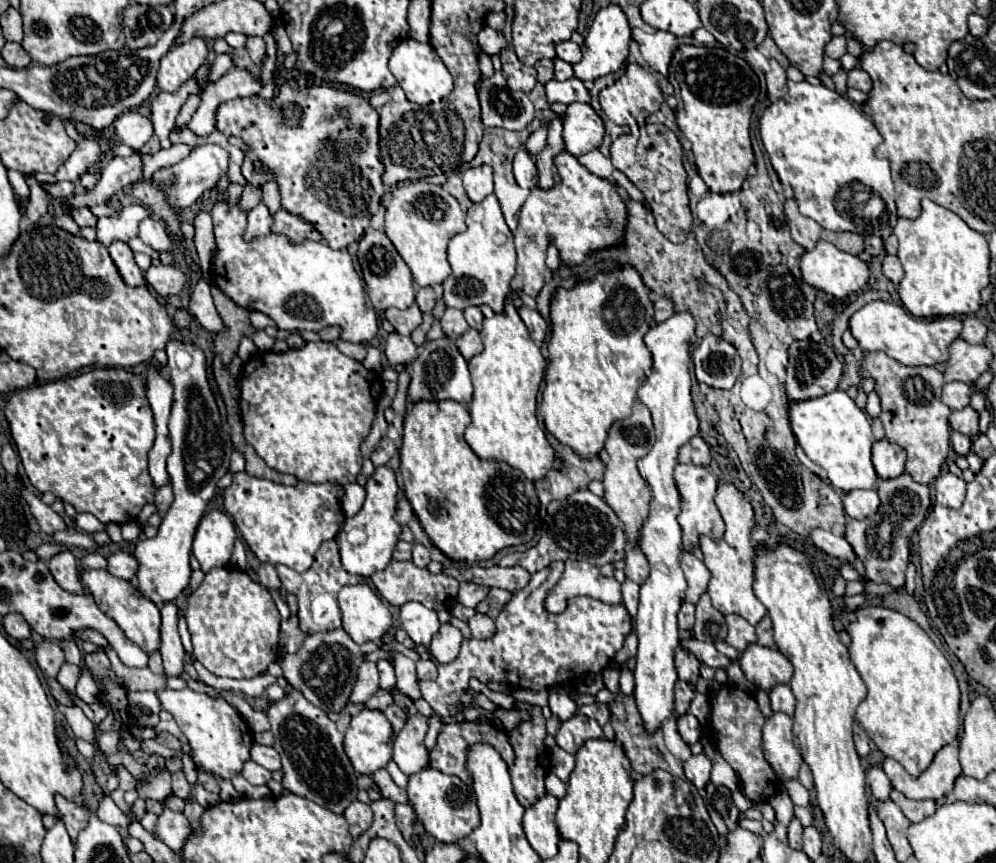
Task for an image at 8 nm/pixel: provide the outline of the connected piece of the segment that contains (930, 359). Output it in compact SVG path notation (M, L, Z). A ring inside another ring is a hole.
M874 300L852 314L850 330L852 330L854 338L858 340L858 346L864 352L882 350L888 356L902 362L904 366L922 366L922 364L934 366L938 362L948 362L948 358L950 358L948 348L956 338L960 338L962 322L956 316L920 320L920 318L914 318L912 314L908 314L904 308L900 308L894 302Z

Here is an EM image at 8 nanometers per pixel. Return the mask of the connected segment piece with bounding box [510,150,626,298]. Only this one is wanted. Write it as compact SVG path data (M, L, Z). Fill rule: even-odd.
M564 150L554 158L554 162L558 166L562 184L548 190L534 188L530 192L520 212L520 226L514 234L517 266L510 287L512 292L521 290L534 298L544 284L548 238L552 238L558 246L562 262L580 264L590 252L622 242L622 230L626 224L626 206L610 180L594 176L572 154L566 154Z

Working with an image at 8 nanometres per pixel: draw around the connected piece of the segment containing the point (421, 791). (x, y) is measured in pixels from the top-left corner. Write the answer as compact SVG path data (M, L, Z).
M426 766L424 770L410 776L406 792L426 832L434 836L438 842L456 844L462 838L466 838L474 830L474 826L478 826L478 806L476 806L474 790L466 786L458 776L448 776Z

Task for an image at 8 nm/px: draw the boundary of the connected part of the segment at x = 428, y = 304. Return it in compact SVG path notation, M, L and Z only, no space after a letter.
M418 288L416 292L416 304L420 308L420 312L430 312L436 304L436 294L432 288Z

